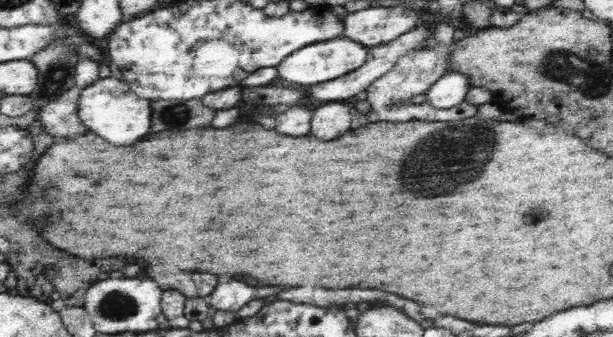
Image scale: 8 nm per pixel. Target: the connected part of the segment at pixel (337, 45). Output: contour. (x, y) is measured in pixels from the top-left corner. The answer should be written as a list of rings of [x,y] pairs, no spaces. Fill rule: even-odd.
[[[343,36],[325,42],[316,42],[287,56],[277,66],[278,79],[284,78],[284,80],[288,80],[288,83],[304,84],[304,86],[334,80],[348,74],[350,70],[361,67],[367,60],[366,52],[368,52],[368,48]]]

